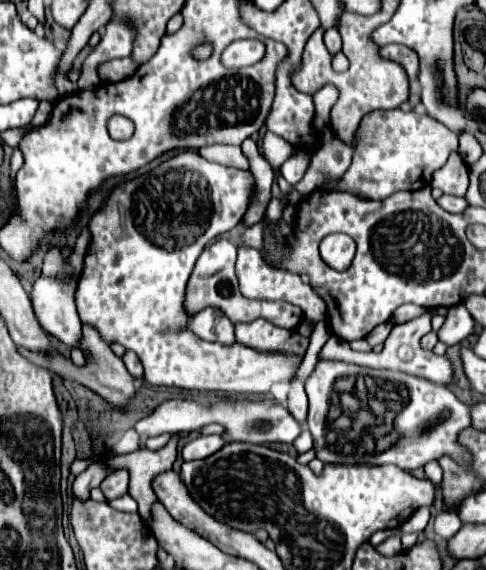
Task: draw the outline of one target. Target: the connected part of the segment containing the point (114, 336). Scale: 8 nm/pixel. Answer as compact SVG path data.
M188 149L188 151L182 151L182 153L174 155L172 159L164 161L164 163L160 163L150 173L144 173L144 175L138 175L136 179L118 183L108 193L108 197L102 203L102 207L96 209L90 215L88 229L90 229L92 237L90 237L90 245L86 249L84 269L82 269L82 275L78 279L78 291L76 291L78 315L80 315L80 319L84 323L94 325L100 331L100 335L104 337L106 343L114 343L116 341L116 343L124 345L126 349L134 351L140 357L142 365L144 365L144 377L146 377L146 381L150 385L166 385L166 387L178 387L178 389L188 389L188 391L222 391L222 393L254 393L254 395L262 395L262 393L268 393L270 387L276 381L280 381L280 379L292 379L294 377L296 367L300 365L300 357L298 355L292 355L292 353L260 353L260 351L254 351L254 349L244 347L240 343L234 343L234 345L226 347L226 345L202 341L192 331L184 329L190 323L190 317L184 311L184 291L186 291L186 281L188 281L188 277L190 277L190 273L194 269L194 263L200 257L200 253L202 253L202 249L206 247L208 241L212 241L214 237L230 231L232 227L236 227L240 223L240 219L242 219L242 215L246 213L246 207L248 207L248 189L250 189L252 181L254 179L252 179L250 171L226 167L226 165L220 165L220 163L210 163L204 157L200 157L194 149Z

